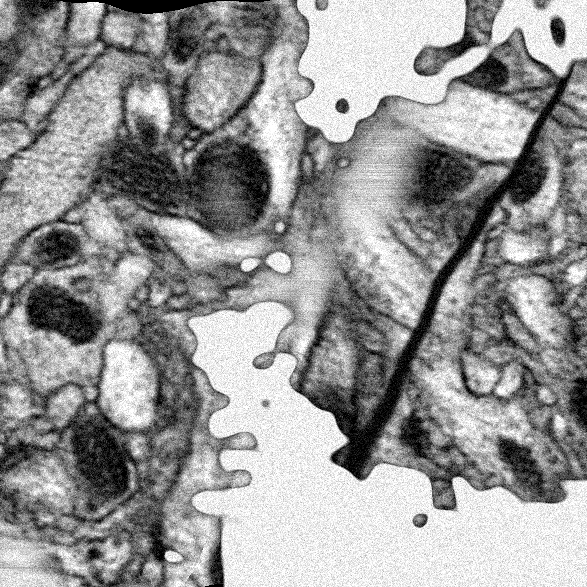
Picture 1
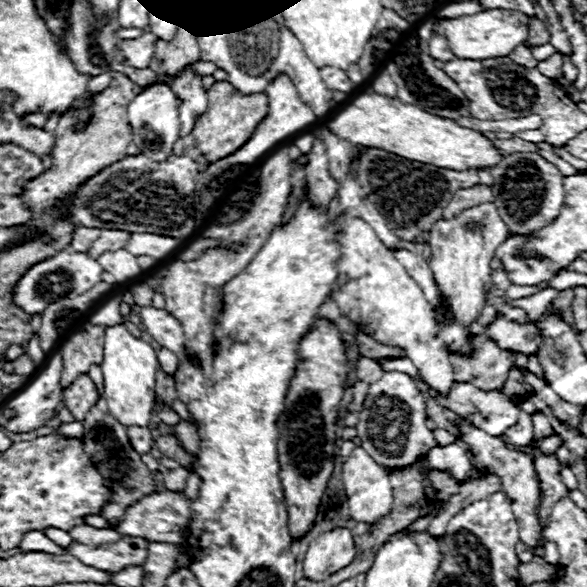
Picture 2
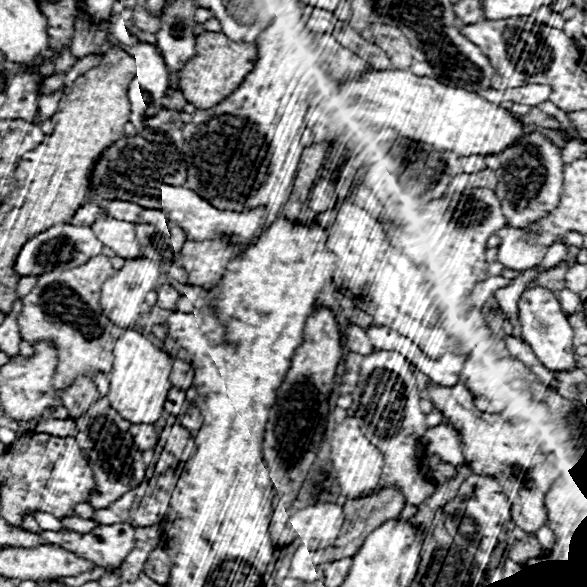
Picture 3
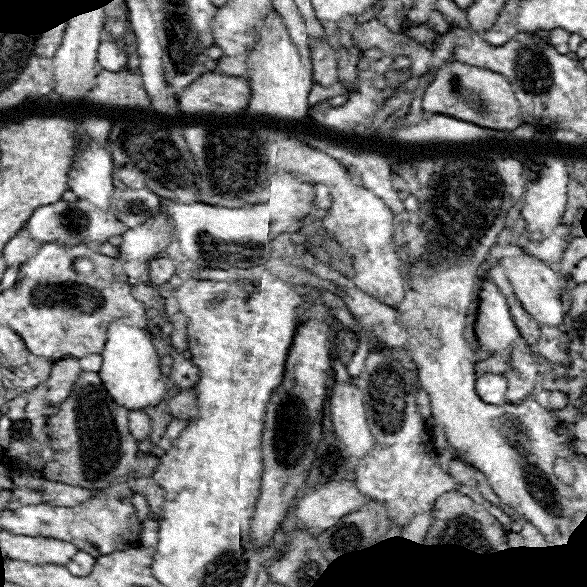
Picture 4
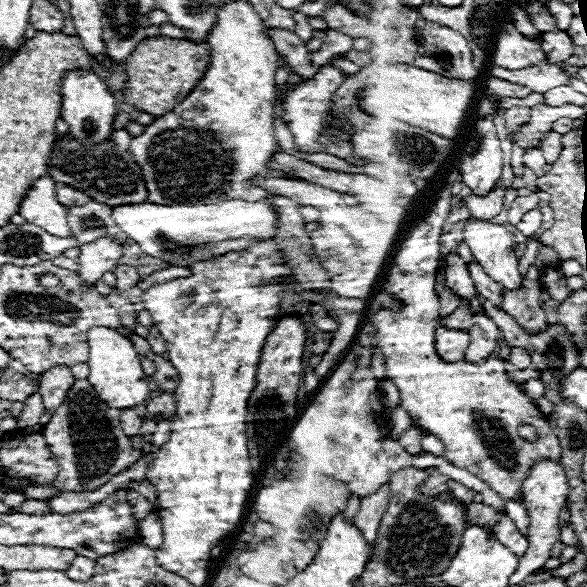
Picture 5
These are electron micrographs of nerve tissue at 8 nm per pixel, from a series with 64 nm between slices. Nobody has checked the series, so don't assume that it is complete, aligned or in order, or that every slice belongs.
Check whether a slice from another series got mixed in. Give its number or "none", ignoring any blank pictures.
none

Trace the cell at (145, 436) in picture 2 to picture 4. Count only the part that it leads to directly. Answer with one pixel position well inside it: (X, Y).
(141, 427)

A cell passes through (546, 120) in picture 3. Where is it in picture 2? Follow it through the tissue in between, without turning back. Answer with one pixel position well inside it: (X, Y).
(513, 145)

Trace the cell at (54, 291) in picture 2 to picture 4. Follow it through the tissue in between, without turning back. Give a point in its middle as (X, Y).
(81, 222)

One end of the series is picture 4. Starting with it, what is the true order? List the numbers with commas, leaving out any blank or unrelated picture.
4, 5, 1, 3, 2

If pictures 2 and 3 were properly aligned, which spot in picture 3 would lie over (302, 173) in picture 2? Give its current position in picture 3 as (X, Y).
(310, 159)

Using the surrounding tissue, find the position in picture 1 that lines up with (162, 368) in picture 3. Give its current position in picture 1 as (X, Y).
(152, 368)

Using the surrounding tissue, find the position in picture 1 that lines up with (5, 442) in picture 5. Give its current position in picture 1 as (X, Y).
(11, 464)

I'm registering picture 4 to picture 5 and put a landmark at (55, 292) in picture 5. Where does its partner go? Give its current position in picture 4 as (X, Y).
(86, 278)

